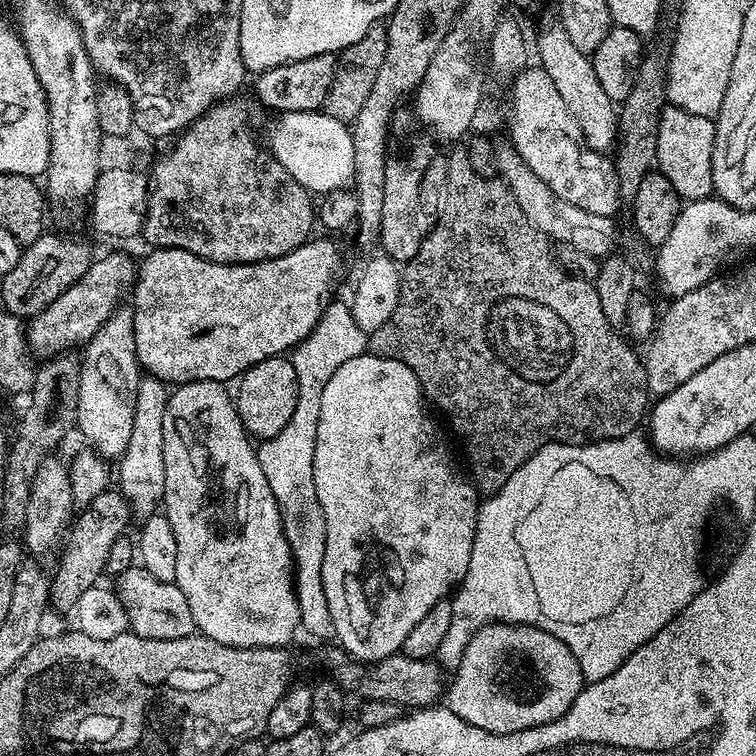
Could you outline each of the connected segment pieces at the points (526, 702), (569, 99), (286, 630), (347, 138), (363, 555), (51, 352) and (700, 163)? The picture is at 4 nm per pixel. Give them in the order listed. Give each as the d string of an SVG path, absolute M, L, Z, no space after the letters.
M489 622L470 638L464 647L462 658L454 670L456 676L446 688L446 707L462 722L478 726L478 730L490 730L490 734L510 734L518 730L530 730L546 722L554 722L574 706L574 698L584 689L585 679L578 666L578 658L554 634L529 624Z
M559 26L546 29L534 40L534 52L540 55L539 67L544 69L550 82L554 82L554 90L558 90L562 102L566 102L571 123L580 128L584 143L601 154L611 153L618 135L618 108L613 100L606 98L602 86L598 86L589 53L578 50L578 46L570 42L570 34Z
M195 380L189 384L173 387L168 398L162 430L162 458L166 466L162 514L170 522L170 527L174 529L174 538L178 542L178 570L175 583L182 590L182 594L186 594L186 602L190 602L190 614L194 614L199 635L208 636L214 642L222 642L226 646L235 648L278 648L287 645L289 643L287 640L300 628L292 550L284 537L280 511L274 494L266 482L266 474L262 474L262 466L256 457L256 448L248 431L242 426L242 418L236 409L233 393L227 392L224 388L227 387L218 380Z
M324 110L281 112L268 128L272 156L287 173L312 194L347 187L355 177L351 129Z
M365 354L350 358L326 382L322 390L322 411L318 414L318 438L314 446L314 490L318 490L318 502L326 518L326 554L322 558L322 586L326 590L326 602L330 606L330 618L334 622L335 639L339 647L357 662L375 662L387 656L397 655L406 642L406 634L422 622L422 617L442 599L451 597L460 587L462 578L470 566L470 550L474 550L476 533L476 509L478 489L463 471L456 469L452 452L444 445L434 421L424 409L426 397L420 391L420 383L410 366L400 360L385 356Z
M112 252L109 256L93 259L92 265L46 310L42 310L37 316L31 317L26 324L26 341L33 357L55 358L67 353L68 348L79 349L87 344L89 338L93 336L106 318L110 316L113 309L118 306L120 287L123 284L131 285L135 281L138 271L137 261L131 260L124 252Z
M666 106L658 122L658 150L655 167L674 186L681 201L707 200L713 195L712 155L716 122L711 116L690 114L690 110Z

